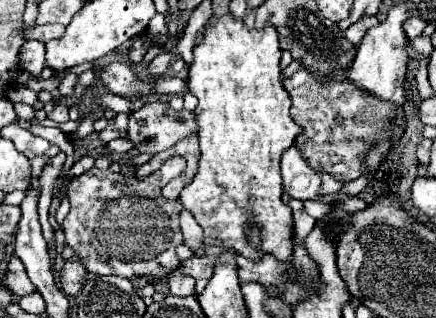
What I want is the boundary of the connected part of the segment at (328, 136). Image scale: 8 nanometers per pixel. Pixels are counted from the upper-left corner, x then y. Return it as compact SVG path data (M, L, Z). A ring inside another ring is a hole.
M299 69L291 79L285 79L283 85L293 101L291 117L297 125L303 127L303 133L297 137L295 147L307 165L317 173L329 173L333 177L345 173L345 177L335 177L337 181L351 181L367 173L367 169L359 165L359 159L375 143L391 135L387 131L387 119L395 115L395 105L387 105L385 101L379 101L361 89L355 89L349 79L323 85L313 73L307 73L305 69ZM337 115L345 117L345 123L341 127L335 123Z

